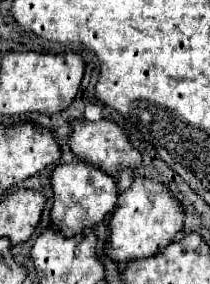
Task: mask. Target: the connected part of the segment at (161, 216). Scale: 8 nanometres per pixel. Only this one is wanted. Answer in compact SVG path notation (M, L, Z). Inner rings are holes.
M134 178L132 186L126 192L118 194L116 210L110 218L108 242L106 242L106 256L116 264L126 264L136 258L150 258L166 244L170 244L182 228L184 214L182 206L172 198L166 186L156 180Z

